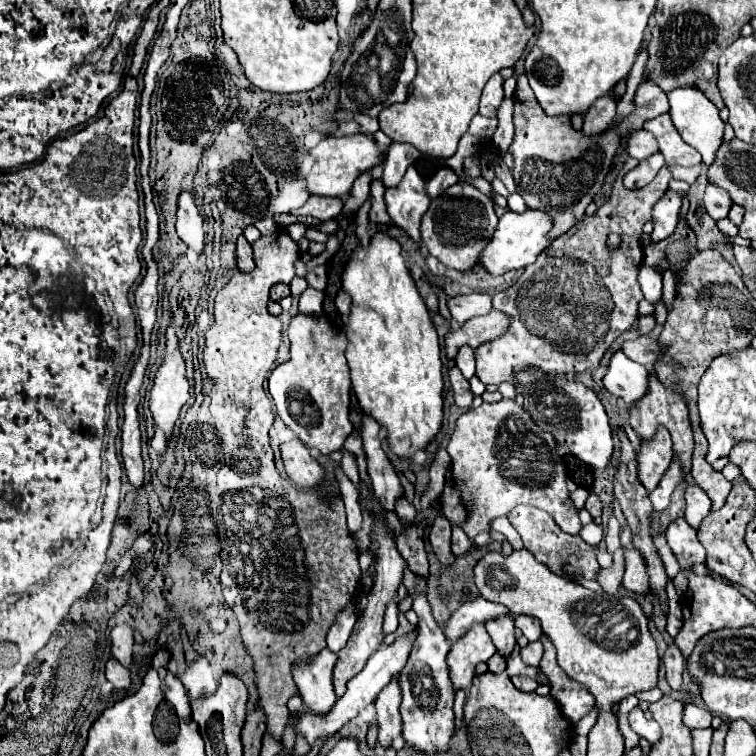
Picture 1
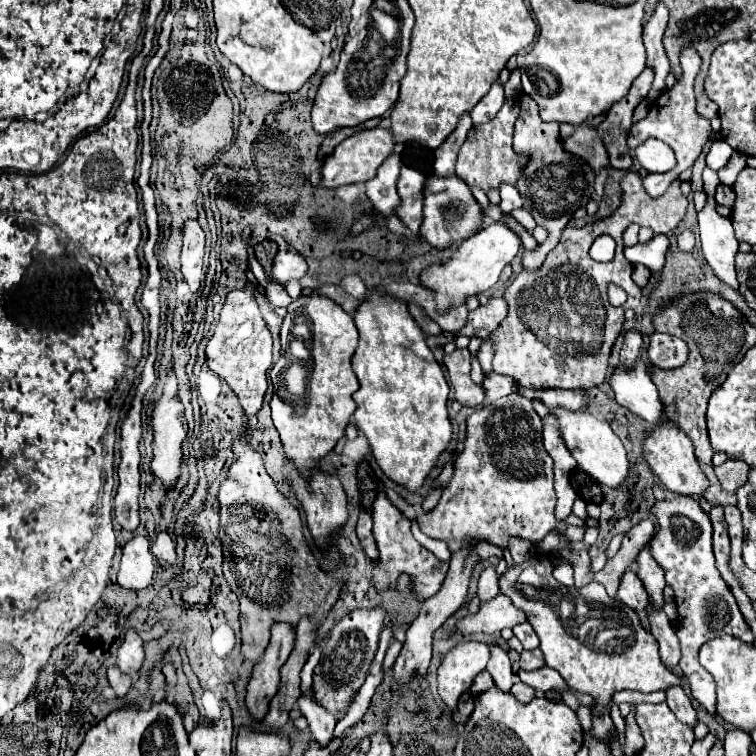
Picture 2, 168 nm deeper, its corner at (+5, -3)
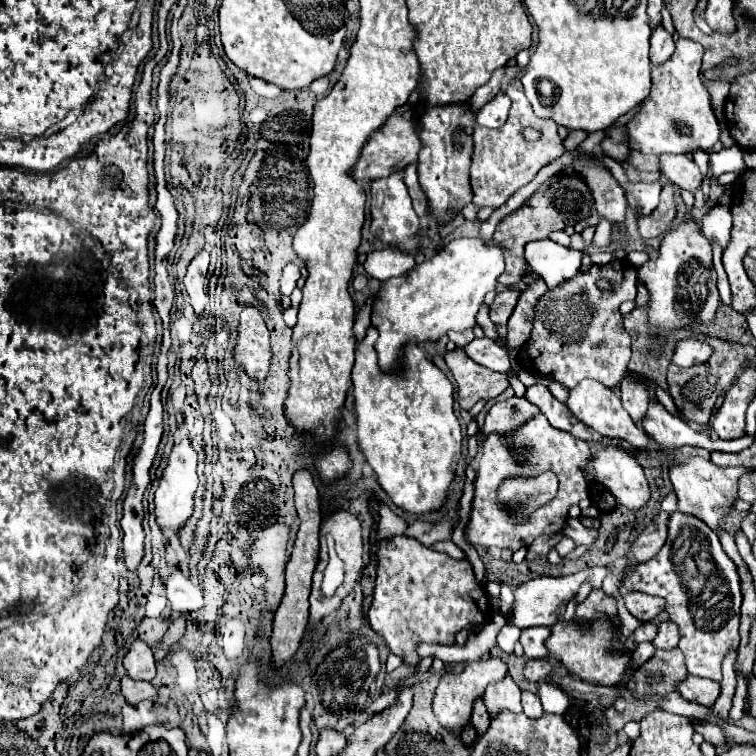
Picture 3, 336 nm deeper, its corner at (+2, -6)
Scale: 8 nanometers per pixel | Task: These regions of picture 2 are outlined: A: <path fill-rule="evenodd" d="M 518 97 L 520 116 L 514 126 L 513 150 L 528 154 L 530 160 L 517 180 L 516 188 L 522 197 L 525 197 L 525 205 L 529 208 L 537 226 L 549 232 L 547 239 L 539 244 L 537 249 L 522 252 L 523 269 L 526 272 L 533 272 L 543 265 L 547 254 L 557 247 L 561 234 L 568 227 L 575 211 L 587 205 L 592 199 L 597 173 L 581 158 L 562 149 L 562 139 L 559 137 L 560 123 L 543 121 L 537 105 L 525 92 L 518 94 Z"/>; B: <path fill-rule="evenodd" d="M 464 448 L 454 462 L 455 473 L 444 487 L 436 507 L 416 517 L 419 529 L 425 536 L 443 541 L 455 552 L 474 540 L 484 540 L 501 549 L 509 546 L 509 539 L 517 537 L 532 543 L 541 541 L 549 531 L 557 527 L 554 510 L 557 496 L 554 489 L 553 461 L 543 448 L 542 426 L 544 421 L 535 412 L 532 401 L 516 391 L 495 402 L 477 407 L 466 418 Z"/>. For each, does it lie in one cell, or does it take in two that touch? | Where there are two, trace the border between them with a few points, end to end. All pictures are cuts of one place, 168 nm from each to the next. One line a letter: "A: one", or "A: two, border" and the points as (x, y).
A: one
B: one

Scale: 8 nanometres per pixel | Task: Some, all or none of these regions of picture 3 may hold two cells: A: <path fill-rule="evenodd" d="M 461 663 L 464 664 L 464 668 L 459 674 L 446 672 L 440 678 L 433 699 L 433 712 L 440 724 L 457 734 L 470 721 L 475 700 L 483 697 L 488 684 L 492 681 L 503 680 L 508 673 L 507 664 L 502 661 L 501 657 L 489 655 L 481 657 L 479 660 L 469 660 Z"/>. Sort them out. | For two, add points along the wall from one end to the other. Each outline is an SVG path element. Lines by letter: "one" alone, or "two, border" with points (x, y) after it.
A: one

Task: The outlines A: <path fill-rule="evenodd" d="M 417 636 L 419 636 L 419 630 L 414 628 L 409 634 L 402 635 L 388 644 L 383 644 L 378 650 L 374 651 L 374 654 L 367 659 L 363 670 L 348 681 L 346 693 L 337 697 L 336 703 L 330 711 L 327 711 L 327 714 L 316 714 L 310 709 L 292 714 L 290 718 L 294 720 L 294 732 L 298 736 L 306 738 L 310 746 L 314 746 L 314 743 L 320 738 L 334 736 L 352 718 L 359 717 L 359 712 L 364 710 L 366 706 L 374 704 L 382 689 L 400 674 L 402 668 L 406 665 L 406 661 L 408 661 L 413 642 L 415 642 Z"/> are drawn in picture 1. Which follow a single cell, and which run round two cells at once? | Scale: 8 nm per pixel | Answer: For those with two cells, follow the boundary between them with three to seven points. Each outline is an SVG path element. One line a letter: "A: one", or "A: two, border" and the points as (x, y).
A: one

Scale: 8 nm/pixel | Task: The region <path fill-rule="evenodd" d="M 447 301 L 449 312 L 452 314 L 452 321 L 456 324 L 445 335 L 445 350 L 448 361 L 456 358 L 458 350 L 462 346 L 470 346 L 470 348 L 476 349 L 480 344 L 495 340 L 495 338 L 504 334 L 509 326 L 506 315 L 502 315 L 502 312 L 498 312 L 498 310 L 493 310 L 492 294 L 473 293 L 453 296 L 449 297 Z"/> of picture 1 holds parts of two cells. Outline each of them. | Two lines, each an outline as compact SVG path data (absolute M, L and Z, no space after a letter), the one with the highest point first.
M473 293L449 297L447 300L452 321L456 325L465 324L477 316L484 316L492 311L492 294Z
M493 310L484 316L477 316L465 324L454 325L445 335L446 358L454 360L462 346L476 349L480 344L495 340L506 332L509 321L502 312Z

